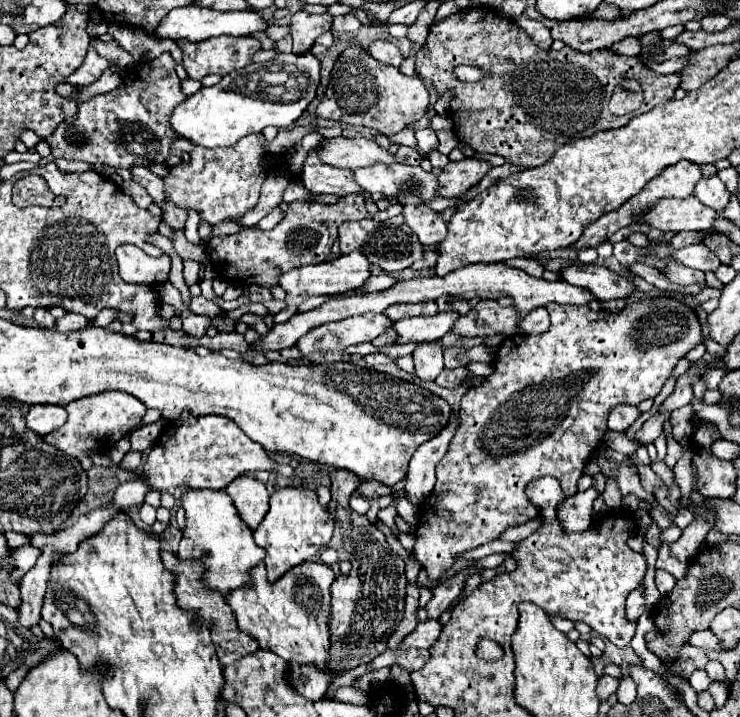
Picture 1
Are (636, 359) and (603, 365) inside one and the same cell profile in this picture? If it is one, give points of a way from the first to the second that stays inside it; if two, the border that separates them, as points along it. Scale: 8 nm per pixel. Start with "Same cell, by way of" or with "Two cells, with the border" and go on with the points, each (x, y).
Same cell, by way of (620, 362)

